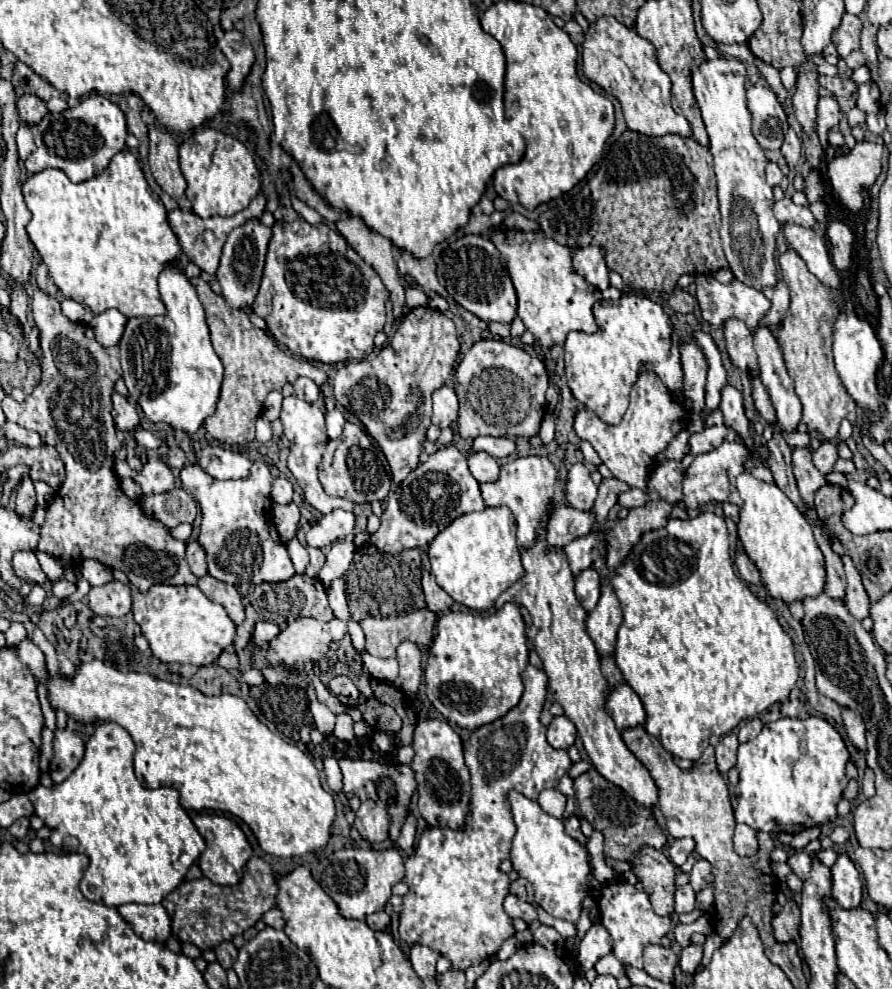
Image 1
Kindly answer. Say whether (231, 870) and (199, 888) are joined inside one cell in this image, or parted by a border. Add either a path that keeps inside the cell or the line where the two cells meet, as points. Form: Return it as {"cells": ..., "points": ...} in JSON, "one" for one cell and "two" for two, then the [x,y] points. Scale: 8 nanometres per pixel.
{"cells":"two","points":[[204,876],[216,885],[236,885],[236,883],[240,882],[248,861],[254,855]]}

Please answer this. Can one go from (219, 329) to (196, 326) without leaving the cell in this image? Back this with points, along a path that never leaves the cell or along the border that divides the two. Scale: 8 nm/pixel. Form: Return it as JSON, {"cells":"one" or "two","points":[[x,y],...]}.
{"cells":"two","points":[[190,279],[205,309],[206,323],[210,330],[214,351],[224,366],[223,381],[216,409]]}

